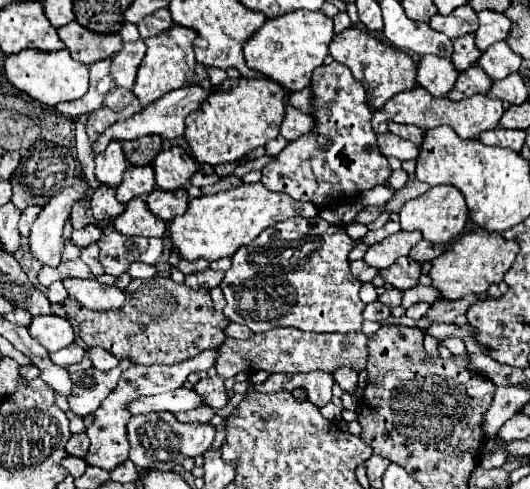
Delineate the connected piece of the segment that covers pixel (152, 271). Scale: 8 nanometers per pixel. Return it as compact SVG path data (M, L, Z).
M133 262L129 268L129 274L133 278L153 278L155 274L159 274L159 270L151 264L143 264L143 262Z

